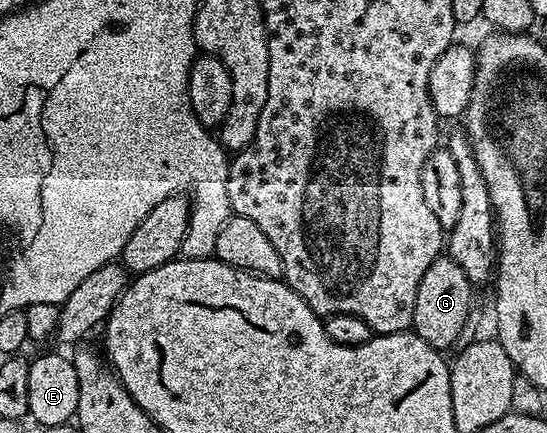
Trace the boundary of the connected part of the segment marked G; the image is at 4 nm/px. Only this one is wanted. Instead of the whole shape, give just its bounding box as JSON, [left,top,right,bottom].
[411,255,473,351]

